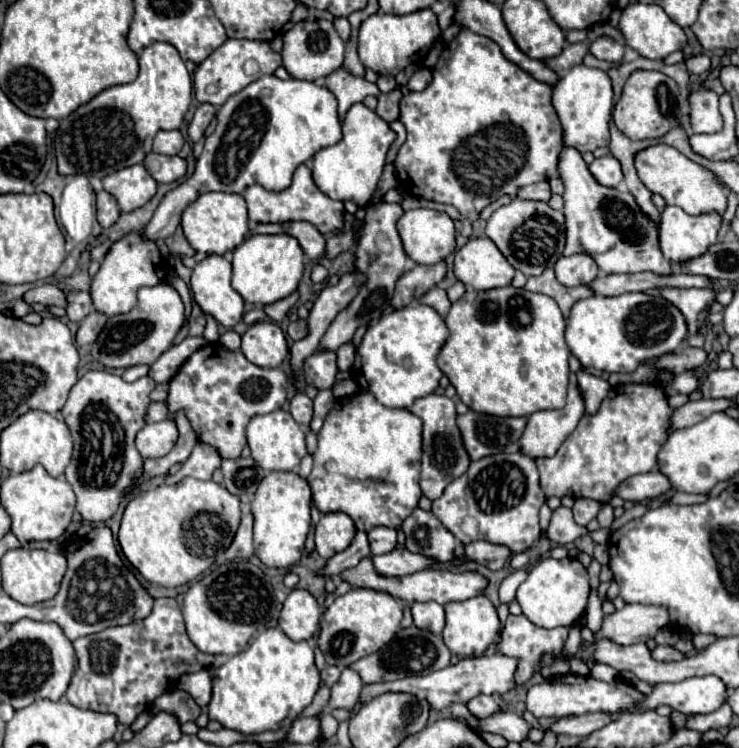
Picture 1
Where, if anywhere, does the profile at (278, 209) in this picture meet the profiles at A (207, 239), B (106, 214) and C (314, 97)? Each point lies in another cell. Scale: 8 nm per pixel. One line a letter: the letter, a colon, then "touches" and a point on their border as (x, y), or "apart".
A: touches (247, 207)
B: apart
C: touches (275, 190)

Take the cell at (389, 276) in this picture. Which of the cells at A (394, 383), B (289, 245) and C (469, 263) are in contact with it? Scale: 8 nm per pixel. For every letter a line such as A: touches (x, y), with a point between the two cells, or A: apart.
A: touches (380, 317)
B: apart
C: apart

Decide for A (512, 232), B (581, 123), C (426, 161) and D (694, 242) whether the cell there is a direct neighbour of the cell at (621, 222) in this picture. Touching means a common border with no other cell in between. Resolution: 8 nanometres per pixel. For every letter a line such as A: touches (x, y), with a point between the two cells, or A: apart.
A: touches (564, 232)
B: touches (573, 147)
C: touches (558, 160)
D: touches (661, 248)

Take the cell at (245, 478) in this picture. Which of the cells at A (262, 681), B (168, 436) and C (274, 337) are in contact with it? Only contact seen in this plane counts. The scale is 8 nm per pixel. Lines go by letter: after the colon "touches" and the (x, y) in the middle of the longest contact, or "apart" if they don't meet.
A: apart
B: apart
C: apart

